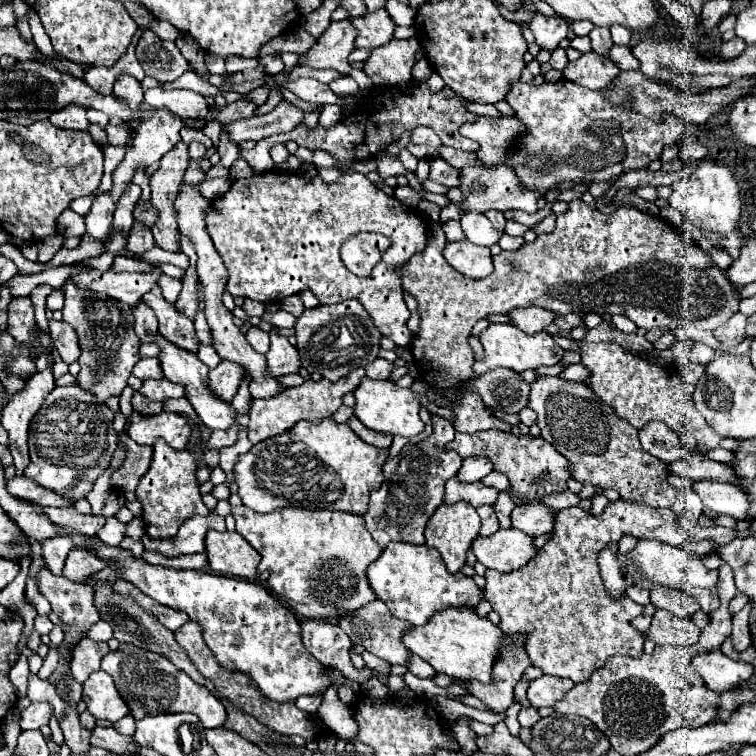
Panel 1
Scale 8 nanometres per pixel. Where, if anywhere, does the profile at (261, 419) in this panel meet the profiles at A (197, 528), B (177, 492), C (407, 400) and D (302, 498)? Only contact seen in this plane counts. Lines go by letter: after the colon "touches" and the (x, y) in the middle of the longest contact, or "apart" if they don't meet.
A: apart
B: apart
C: touches (358, 382)
D: touches (292, 426)

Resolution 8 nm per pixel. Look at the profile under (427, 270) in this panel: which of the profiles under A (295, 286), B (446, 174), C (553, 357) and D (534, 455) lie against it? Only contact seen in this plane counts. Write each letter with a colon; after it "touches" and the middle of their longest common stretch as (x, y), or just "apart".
A: touches (411, 255)
B: apart
C: touches (472, 369)
D: touches (483, 430)

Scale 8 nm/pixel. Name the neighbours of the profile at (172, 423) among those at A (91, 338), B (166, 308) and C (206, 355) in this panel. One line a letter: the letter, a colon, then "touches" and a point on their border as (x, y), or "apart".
A: apart
B: apart
C: apart

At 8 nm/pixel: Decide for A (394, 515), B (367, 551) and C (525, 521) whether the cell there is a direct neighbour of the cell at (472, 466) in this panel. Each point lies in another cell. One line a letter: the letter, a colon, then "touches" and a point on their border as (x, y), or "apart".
A: touches (459, 467)
B: apart
C: apart

